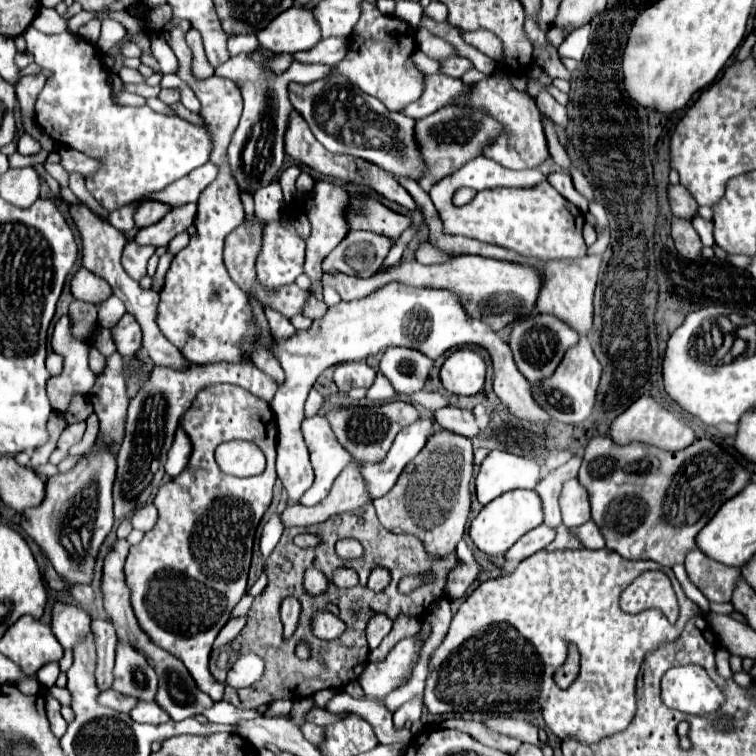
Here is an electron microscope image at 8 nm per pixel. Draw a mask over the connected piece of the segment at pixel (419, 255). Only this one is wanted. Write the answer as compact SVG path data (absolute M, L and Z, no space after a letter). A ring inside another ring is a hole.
M420 243L418 251L416 251L416 259L420 263L444 263L444 261L450 261L452 257L456 257L456 255L438 251L438 247L432 247L430 243Z

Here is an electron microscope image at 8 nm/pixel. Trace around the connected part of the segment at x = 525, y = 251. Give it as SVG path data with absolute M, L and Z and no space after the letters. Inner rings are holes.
M442 179L430 189L430 197L440 211L446 235L464 235L484 243L504 245L504 249L515 251L524 257L534 257L542 263L586 255L586 243L582 239L584 215L578 207L556 193L550 183L540 183L534 189L486 189L480 191L470 203L456 207L452 205L452 199L446 197L446 179Z

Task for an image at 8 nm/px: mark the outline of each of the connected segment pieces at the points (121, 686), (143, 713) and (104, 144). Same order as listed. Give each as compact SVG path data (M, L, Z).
M118 643L116 667L114 667L114 691L122 695L138 697L140 701L152 701L158 689L158 675L152 665L132 645Z
M152 701L152 703L138 703L130 711L130 715L138 723L154 723L154 725L158 725L158 723L170 721L170 715L166 711L162 711L162 707L156 701Z
M28 27L28 31L24 31L24 39L26 39L26 49L34 55L34 61L42 69L50 71L48 83L36 101L36 121L56 143L64 143L76 151L86 153L88 157L98 159L100 169L94 175L84 177L84 181L92 197L108 211L120 209L136 199L144 199L150 193L162 191L176 179L188 175L192 169L210 161L212 137L204 127L192 125L180 117L160 115L152 111L148 105L126 107L114 103L112 87L108 85L110 73L102 65L104 55L100 53L100 57L96 57L96 47L90 41L84 41L76 33L46 35L36 31L34 27Z

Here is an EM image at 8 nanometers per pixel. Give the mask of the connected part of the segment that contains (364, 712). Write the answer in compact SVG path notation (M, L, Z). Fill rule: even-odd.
M422 623L420 631L408 639L402 639L400 643L396 643L396 647L388 653L388 657L384 661L378 661L378 663L368 663L368 667L364 667L362 675L360 675L360 685L364 689L364 699L352 699L350 695L346 695L344 691L334 695L328 705L326 705L326 711L330 713L344 713L344 711L350 711L350 713L356 713L360 715L362 719L366 719L374 731L376 731L376 737L382 745L392 745L392 743L402 743L402 745L408 745L410 739L412 739L412 733L406 729L406 727L394 727L392 723L392 711L388 711L388 707L384 705L384 697L388 693L392 693L396 687L400 687L406 677L414 671L416 663L420 661L420 651L424 647L424 643L428 641L428 637L432 635L432 625L430 623Z

